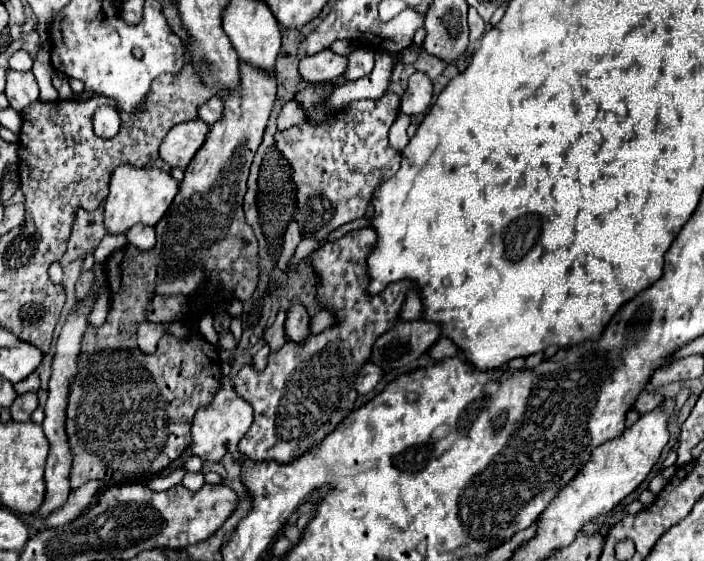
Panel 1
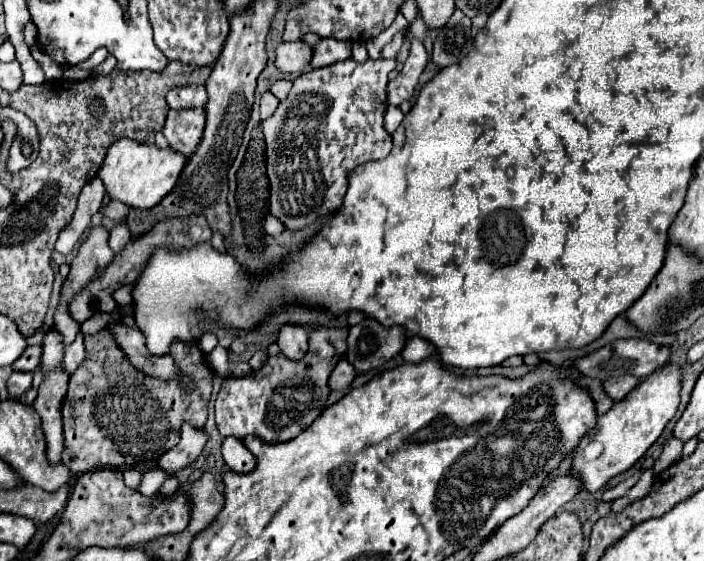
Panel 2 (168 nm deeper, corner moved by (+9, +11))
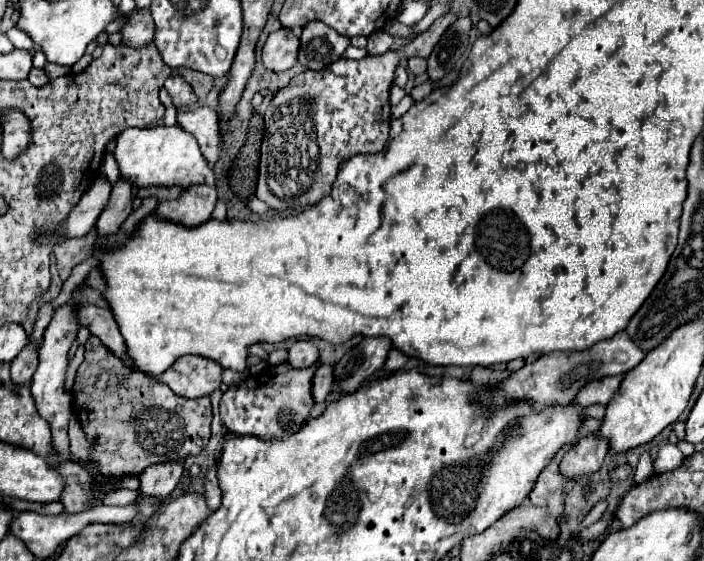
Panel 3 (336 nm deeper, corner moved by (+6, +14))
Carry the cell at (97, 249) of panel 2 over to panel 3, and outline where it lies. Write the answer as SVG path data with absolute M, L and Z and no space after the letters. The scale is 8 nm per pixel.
M119 180L113 190L111 190L111 198L107 208L103 210L101 218L97 220L97 234L99 238L111 236L119 230L119 226L127 220L129 212L131 212L131 186L125 180Z

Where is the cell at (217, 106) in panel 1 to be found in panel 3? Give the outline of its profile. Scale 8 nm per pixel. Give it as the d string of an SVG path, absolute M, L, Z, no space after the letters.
M171 76L165 80L165 90L169 92L173 106L181 108L181 106L193 106L199 102L199 98L195 96L193 88L181 78L181 76Z

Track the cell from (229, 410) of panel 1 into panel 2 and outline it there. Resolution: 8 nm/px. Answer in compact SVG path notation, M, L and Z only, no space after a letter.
M192 425L182 427L180 443L174 449L170 449L168 453L164 453L158 459L156 467L162 469L166 475L174 477L178 471L186 469L190 463L196 461L196 457L202 453L206 441L208 441L208 437L202 429L194 429Z

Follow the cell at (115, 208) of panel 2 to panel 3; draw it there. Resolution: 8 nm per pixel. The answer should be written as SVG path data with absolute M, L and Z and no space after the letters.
M95 180L83 194L81 202L73 208L69 218L57 228L57 236L77 238L85 236L97 222L101 210L105 210L111 194L111 184L107 180Z

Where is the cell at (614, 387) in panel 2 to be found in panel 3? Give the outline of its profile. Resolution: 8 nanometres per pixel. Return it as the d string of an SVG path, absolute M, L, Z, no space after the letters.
M625 374L619 376L611 376L611 378L603 378L603 380L593 380L589 384L585 384L579 394L575 396L575 404L579 406L591 406L591 404L607 404L613 394L617 392L617 388L621 386Z

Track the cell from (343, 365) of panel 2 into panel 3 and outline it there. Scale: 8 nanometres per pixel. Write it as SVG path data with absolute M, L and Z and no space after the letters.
M321 364L317 368L317 374L313 378L313 396L315 402L323 402L333 390L333 366L331 364Z

